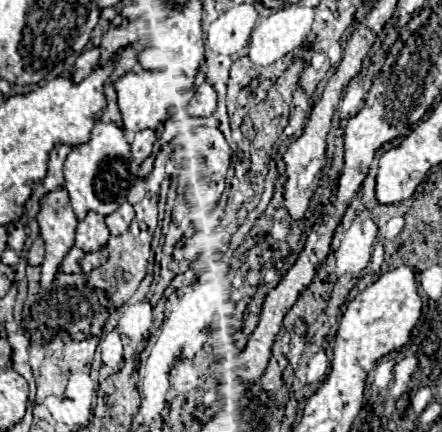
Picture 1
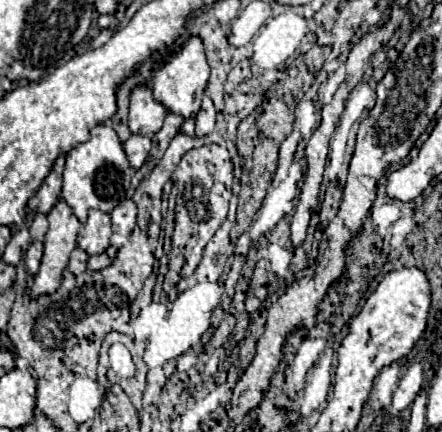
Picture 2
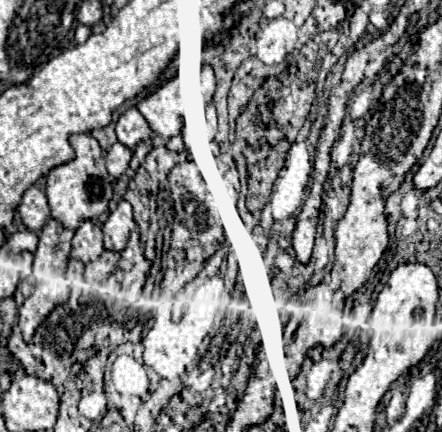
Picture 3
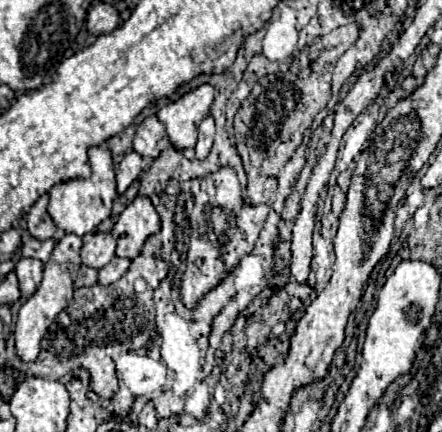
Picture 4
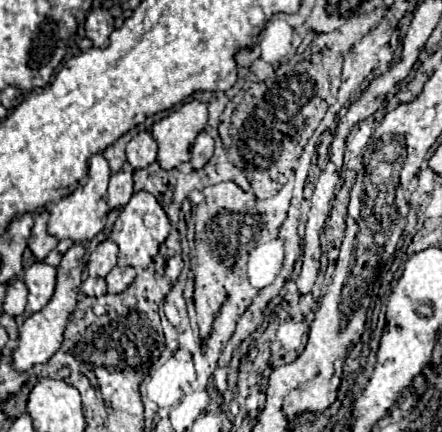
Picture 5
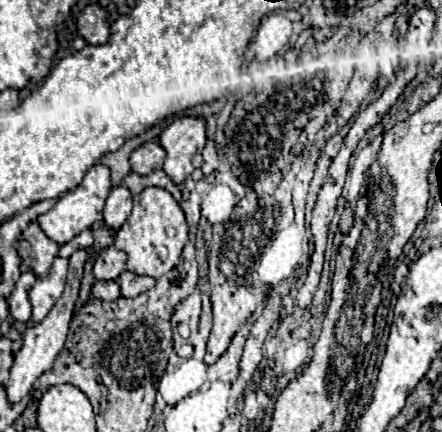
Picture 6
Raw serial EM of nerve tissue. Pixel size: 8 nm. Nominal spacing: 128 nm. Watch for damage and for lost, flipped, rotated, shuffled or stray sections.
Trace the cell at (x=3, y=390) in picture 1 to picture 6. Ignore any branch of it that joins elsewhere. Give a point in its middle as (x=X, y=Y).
(x=64, y=414)

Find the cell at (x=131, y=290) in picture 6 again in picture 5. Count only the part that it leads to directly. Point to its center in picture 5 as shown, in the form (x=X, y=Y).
(x=119, y=279)

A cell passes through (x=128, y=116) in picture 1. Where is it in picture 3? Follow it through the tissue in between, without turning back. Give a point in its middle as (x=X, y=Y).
(x=131, y=128)

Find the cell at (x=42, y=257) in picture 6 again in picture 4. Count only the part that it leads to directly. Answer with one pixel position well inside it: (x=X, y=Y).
(x=40, y=226)

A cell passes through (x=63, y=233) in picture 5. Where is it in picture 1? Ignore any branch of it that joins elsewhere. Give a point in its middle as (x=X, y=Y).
(x=98, y=175)

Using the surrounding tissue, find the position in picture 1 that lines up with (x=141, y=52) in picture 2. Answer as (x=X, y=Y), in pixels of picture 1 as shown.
(x=142, y=57)

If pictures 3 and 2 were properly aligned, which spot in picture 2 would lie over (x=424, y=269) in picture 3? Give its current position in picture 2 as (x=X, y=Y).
(x=422, y=271)

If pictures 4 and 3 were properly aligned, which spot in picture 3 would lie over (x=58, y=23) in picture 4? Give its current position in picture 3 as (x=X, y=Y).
(x=45, y=19)

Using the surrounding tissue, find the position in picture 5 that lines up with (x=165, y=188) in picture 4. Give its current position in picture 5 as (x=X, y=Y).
(x=159, y=190)

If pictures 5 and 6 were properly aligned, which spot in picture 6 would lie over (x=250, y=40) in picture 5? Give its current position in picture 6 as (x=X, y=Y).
(x=248, y=37)

